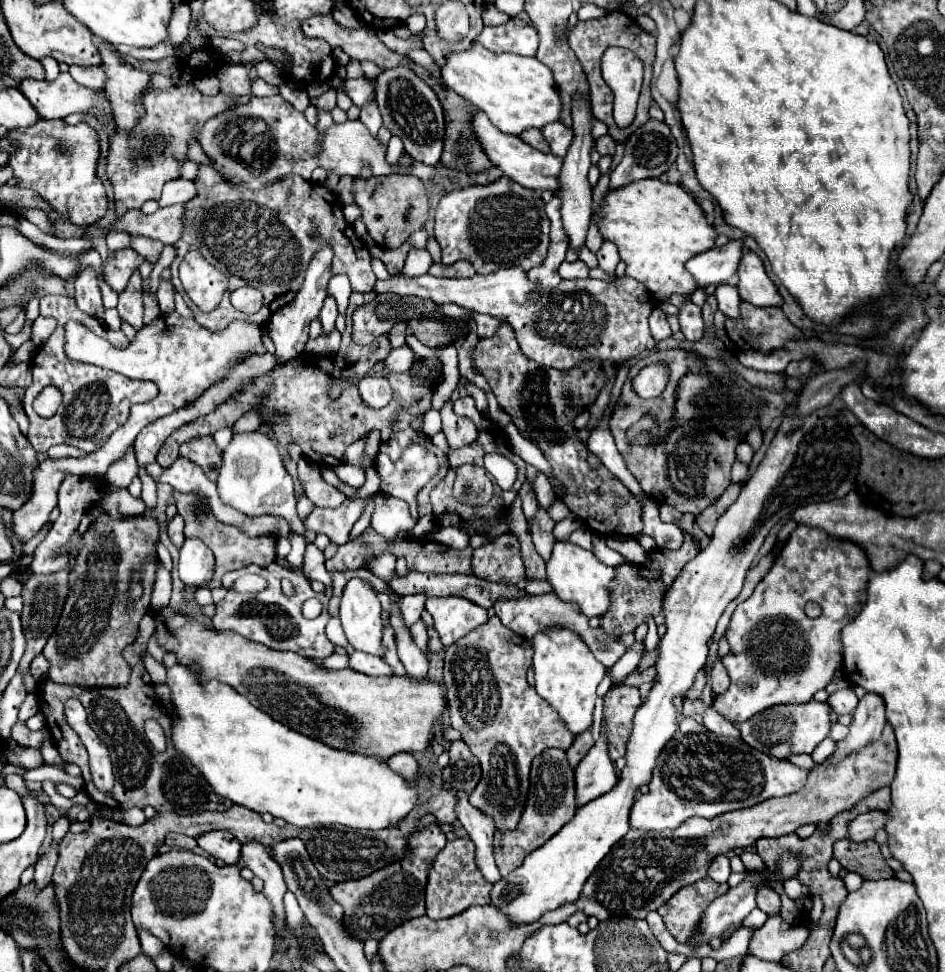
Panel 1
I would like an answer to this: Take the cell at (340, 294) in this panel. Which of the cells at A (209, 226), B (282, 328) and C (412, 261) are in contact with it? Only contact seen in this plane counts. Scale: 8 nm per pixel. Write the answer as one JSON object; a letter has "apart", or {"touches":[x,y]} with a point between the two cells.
{"A":{"touches":[347,277]},"B":{"touches":[327,286]},"C":"apart"}

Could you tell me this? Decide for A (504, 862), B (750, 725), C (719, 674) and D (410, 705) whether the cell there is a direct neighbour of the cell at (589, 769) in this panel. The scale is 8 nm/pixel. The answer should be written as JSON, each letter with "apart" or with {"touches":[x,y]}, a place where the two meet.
{"A":{"touches":[575,787]},"B":"apart","C":"apart","D":"apart"}

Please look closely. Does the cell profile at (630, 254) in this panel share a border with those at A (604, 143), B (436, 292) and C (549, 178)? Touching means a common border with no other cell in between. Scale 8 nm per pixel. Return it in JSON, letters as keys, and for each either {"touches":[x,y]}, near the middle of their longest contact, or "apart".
{"A":"apart","B":{"touches":[642,285]},"C":"apart"}

